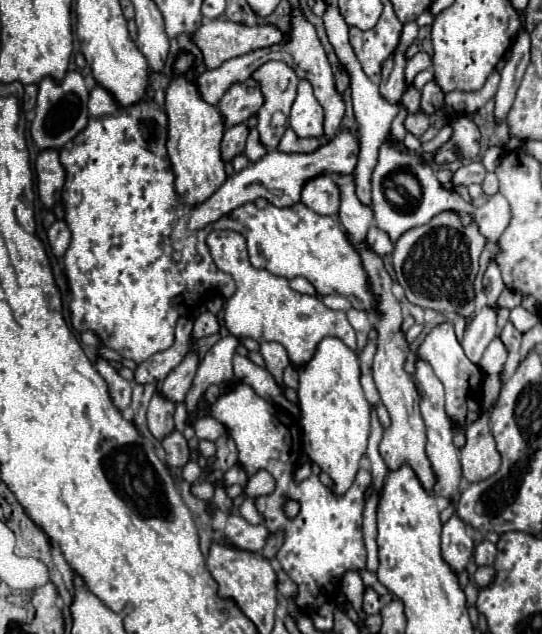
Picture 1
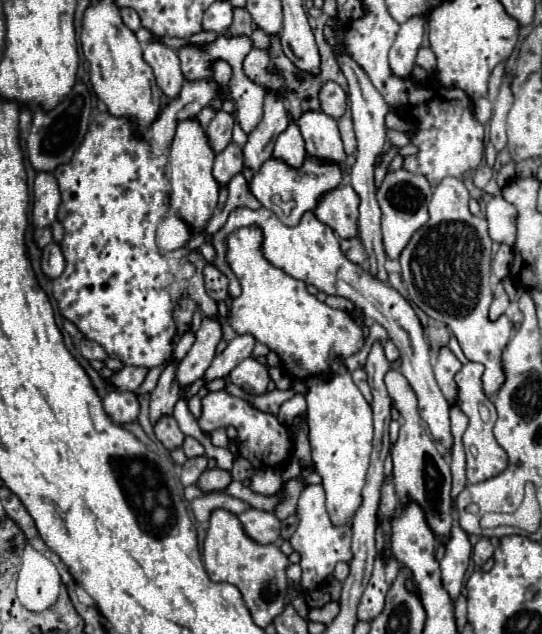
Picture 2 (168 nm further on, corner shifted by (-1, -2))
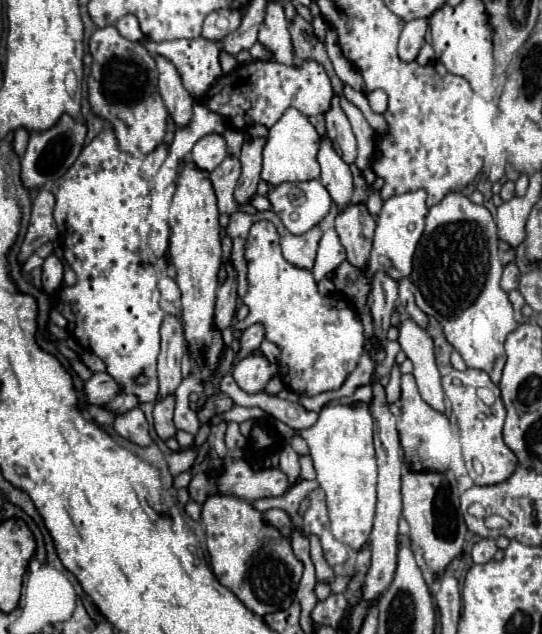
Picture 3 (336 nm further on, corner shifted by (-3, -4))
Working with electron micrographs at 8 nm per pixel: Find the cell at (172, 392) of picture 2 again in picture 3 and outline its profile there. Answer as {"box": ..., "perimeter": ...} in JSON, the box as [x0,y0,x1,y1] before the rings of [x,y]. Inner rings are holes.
{"box":[158,314,186,398],"perimeter":[[[166,314],[160,328],[160,338],[162,338],[162,348],[158,356],[158,380],[160,380],[158,398],[164,398],[172,394],[182,382],[180,360],[186,348],[182,320],[178,316]]]}

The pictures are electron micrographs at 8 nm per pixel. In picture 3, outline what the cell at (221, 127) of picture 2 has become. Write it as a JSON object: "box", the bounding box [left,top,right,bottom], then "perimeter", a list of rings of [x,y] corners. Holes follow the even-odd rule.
{"box":[190,134,228,172],"perimeter":[[[208,134],[208,136],[200,138],[190,152],[194,166],[198,170],[204,170],[204,172],[212,172],[226,156],[228,156],[226,154],[226,142],[218,134]]]}

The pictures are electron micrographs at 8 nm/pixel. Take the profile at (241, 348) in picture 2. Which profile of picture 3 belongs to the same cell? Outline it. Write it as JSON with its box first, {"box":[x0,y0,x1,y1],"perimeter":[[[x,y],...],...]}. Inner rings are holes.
{"box":[236,324,264,358],"perimeter":[[[252,324],[250,328],[246,328],[242,332],[242,338],[240,338],[240,352],[236,354],[236,358],[246,358],[252,350],[260,348],[264,340],[264,328],[262,324]]]}

